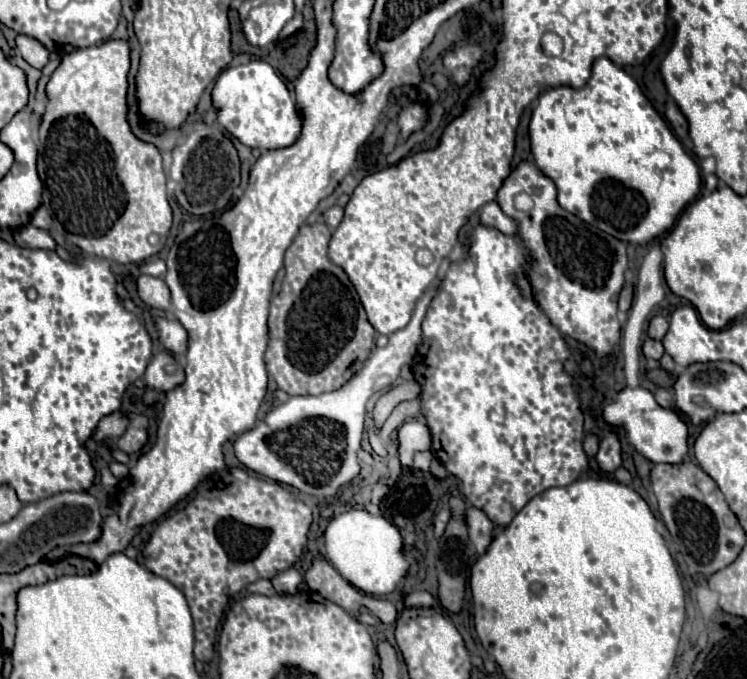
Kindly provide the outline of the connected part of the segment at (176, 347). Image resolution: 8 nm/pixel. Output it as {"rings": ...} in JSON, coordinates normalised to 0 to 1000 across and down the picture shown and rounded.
{"rings":[[[207,470],[213,485],[213,502],[229,520],[250,520],[250,487],[240,473],[232,470]]]}

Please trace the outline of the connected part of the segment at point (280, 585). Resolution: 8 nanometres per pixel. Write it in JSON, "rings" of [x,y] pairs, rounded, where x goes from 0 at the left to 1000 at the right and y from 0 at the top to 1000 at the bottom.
{"rings":[[[395,835],[373,844],[371,850],[365,850],[365,865],[373,876],[384,876],[384,873],[395,873],[398,862],[403,859],[403,847],[398,844]]]}

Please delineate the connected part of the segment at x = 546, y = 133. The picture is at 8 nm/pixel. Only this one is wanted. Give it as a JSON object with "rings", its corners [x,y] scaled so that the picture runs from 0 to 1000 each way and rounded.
{"rings":[[[805,84],[794,93],[794,108],[780,128],[770,131],[770,128],[762,128],[762,125],[748,125],[748,128],[735,128],[730,137],[722,140],[719,158],[716,158],[716,163],[711,169],[711,181],[708,181],[708,202],[711,202],[711,225],[714,225],[714,234],[716,234],[716,243],[722,246],[722,252],[727,258],[732,258],[743,270],[748,302],[754,308],[759,308],[762,314],[770,314],[780,325],[794,328],[799,337],[805,337],[805,340],[810,340],[810,343],[815,343],[826,352],[842,355],[842,358],[866,358],[874,349],[880,349],[882,343],[901,334],[906,317],[933,290],[933,284],[938,278],[938,255],[936,255],[930,234],[917,225],[917,219],[912,216],[912,211],[901,199],[889,172],[881,163],[877,163],[871,149],[861,140],[855,122],[842,108],[837,108],[831,99],[826,99],[823,93],[818,93],[810,84]]]}

